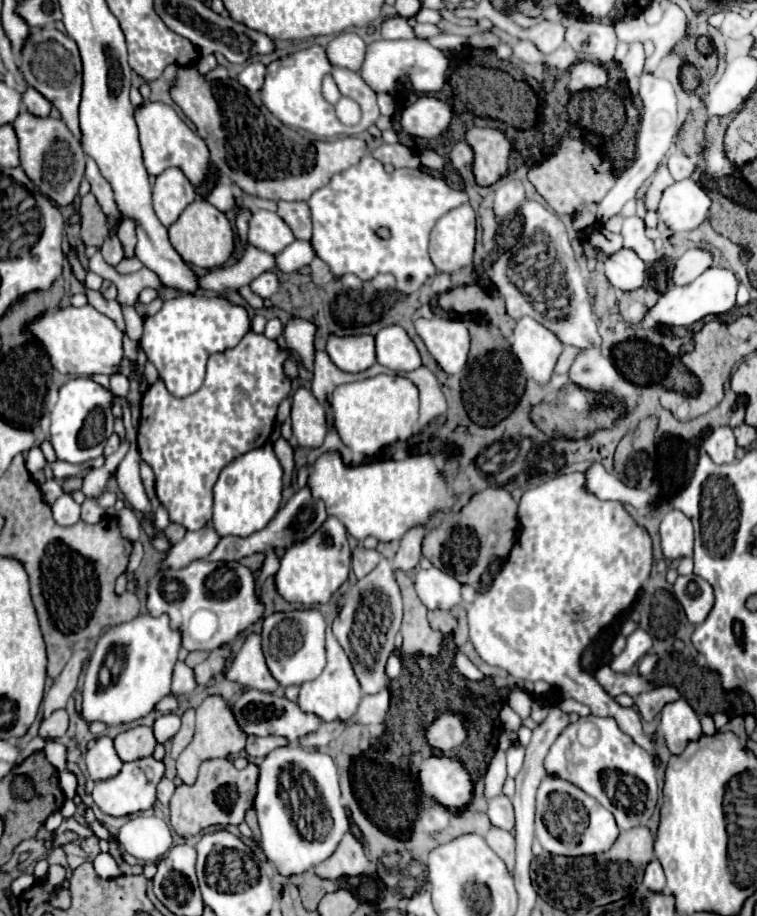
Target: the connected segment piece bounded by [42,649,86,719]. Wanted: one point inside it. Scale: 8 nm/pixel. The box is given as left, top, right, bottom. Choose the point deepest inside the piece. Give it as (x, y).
(55, 698)

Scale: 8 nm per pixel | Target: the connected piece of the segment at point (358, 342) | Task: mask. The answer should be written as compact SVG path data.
M328 335L326 353L332 363L348 373L358 373L376 363L374 353L374 337L372 335Z

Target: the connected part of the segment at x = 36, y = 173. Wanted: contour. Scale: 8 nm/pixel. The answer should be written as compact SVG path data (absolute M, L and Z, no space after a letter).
M20 111L12 123L20 143L20 167L32 179L32 183L54 203L68 205L78 193L78 185L84 177L86 155L80 141L68 131L62 119L36 117L28 111Z

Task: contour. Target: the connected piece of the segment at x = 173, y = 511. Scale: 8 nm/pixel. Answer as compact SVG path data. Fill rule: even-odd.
M248 331L238 347L226 349L224 353L212 355L208 359L206 379L196 393L178 399L170 395L168 389L164 389L164 383L160 379L148 387L140 407L138 451L156 475L156 495L168 509L170 521L180 523L186 529L204 527L212 519L212 487L222 467L240 453L258 449L268 441L276 419L276 409L280 401L290 393L290 379L286 379L282 373L282 363L288 355L290 351L280 351L276 341Z

